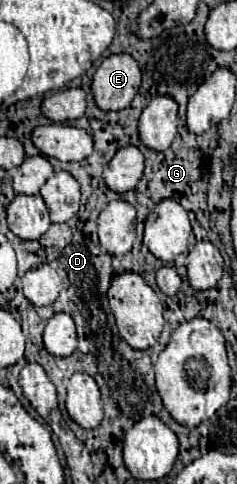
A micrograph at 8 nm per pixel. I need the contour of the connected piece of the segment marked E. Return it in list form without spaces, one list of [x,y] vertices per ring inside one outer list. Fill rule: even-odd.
[[[109,55],[93,75],[93,101],[103,111],[121,111],[131,105],[141,85],[141,71],[131,55]]]

